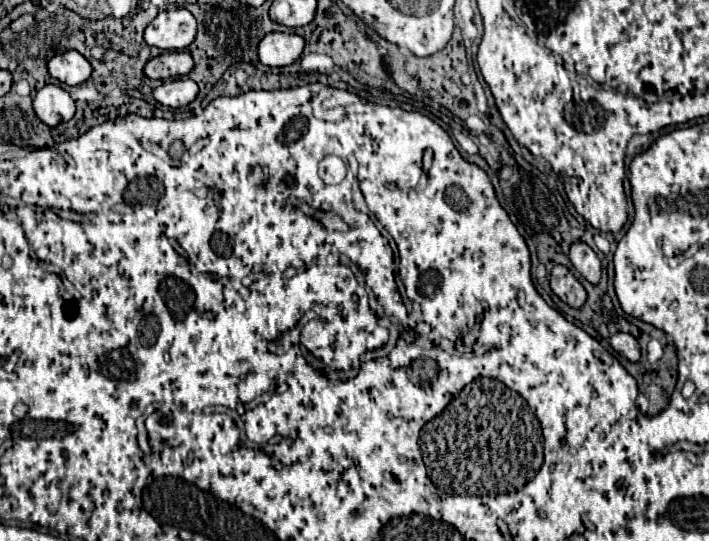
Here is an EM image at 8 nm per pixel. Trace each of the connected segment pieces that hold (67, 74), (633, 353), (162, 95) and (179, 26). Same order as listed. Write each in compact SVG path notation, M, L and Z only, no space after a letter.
M75 50L53 56L47 66L49 66L49 74L53 78L59 78L59 82L65 82L69 86L83 84L93 72L89 60Z
M623 332L613 334L611 336L611 346L613 346L615 352L619 352L621 356L625 356L631 362L639 362L639 358L641 358L639 344L631 334L623 334Z
M175 78L175 80L165 80L161 86L153 90L153 96L157 102L169 108L181 108L189 102L195 100L199 88L191 78Z
M185 8L161 12L145 30L145 42L161 50L183 50L195 40L197 20Z

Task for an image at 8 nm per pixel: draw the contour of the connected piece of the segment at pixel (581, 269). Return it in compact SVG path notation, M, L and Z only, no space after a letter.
M577 240L569 248L569 260L573 262L575 270L585 276L591 284L597 284L601 278L601 260L585 242Z

